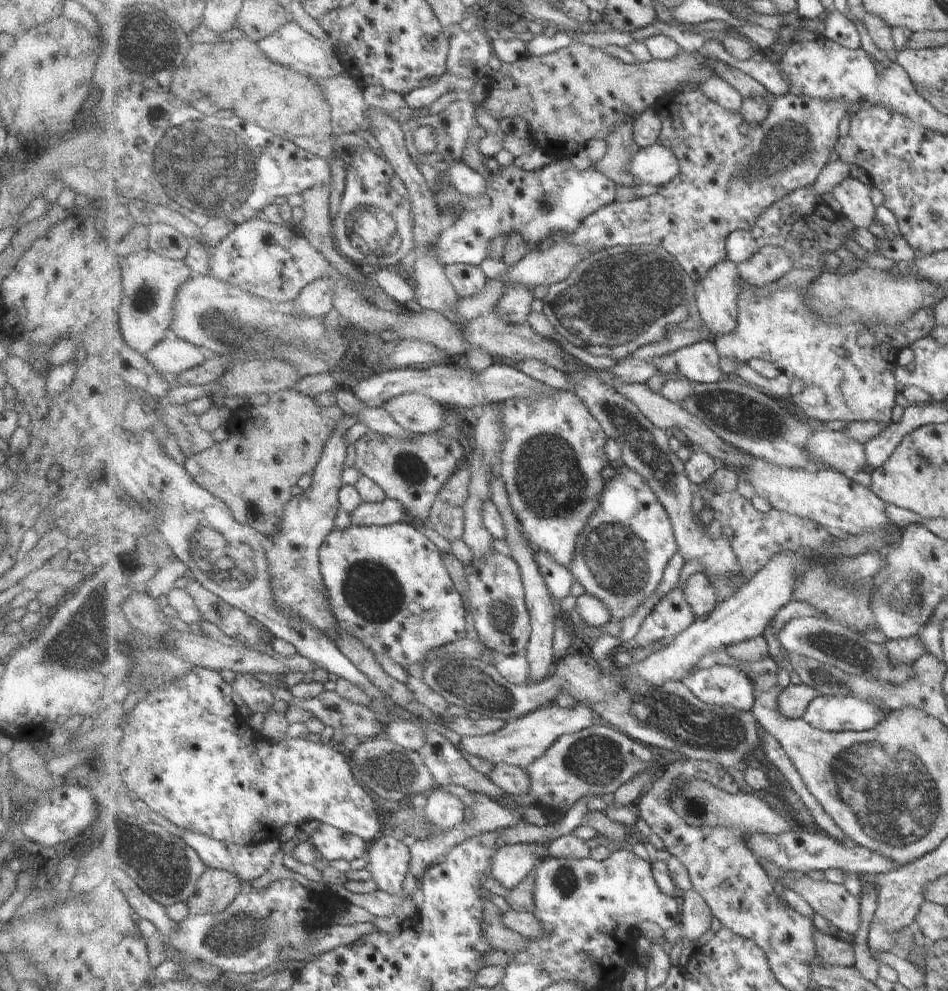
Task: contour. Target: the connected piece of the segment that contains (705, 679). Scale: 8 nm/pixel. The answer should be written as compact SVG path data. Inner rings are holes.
M711 663L693 670L682 681L707 704L735 707L746 713L754 710L754 682L738 667Z

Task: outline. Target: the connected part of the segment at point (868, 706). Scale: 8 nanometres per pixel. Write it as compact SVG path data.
M818 696L815 700L811 701L811 704L804 711L803 719L809 721L809 724L820 728L824 731L832 733L838 733L843 731L868 731L876 727L877 723L880 723L890 711L883 708L882 710L874 704L872 701L866 701L857 698L856 696Z

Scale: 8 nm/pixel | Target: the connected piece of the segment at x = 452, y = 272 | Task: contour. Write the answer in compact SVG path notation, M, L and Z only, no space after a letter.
M455 263L446 266L446 273L461 299L472 299L481 295L488 278L480 265Z

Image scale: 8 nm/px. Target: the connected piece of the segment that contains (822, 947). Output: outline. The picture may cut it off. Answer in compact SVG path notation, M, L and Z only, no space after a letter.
M816 930L816 954L830 965L850 967L855 964L855 946L851 941L826 935Z

